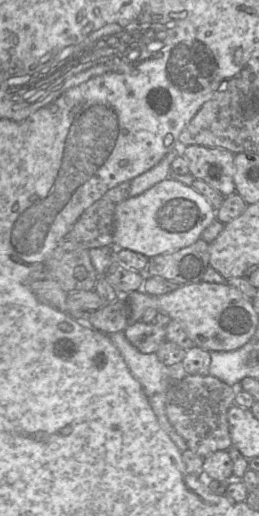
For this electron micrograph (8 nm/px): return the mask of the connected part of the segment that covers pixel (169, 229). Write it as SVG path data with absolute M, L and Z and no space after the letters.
M165 179L138 196L116 204L113 245L129 249L148 258L171 253L195 243L216 219L216 210L192 186Z

